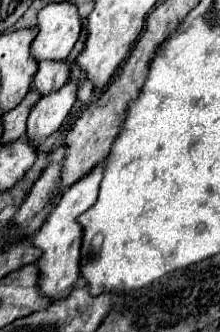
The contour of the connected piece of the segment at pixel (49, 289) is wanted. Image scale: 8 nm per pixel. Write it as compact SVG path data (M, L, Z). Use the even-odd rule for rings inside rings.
M96 166L88 176L78 180L74 186L70 186L58 204L54 206L52 214L44 220L40 230L32 236L32 244L42 250L42 256L38 260L38 290L50 298L50 300L62 300L70 294L70 290L78 284L80 272L78 272L78 262L80 262L80 240L82 240L82 228L76 226L76 218L86 212L98 198L98 186L100 186L100 176L102 176L102 166Z

